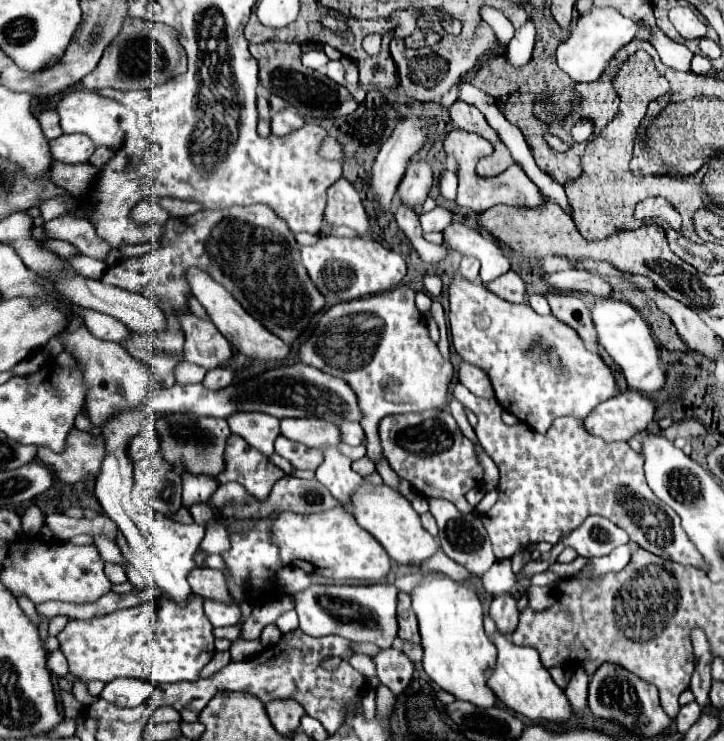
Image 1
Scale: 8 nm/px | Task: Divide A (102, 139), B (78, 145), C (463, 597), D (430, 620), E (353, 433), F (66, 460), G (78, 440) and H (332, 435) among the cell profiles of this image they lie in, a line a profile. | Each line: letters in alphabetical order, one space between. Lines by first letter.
A
B
C D
E
F G
H

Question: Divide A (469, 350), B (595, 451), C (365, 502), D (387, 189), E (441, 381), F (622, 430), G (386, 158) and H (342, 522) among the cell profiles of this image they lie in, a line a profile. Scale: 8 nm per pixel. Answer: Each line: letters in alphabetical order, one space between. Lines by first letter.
A
B
C
D G
E
F
H

